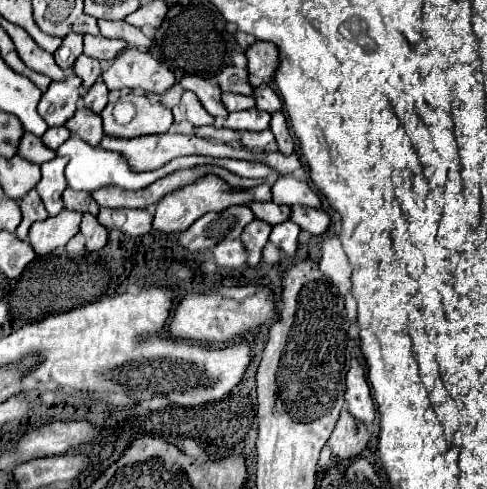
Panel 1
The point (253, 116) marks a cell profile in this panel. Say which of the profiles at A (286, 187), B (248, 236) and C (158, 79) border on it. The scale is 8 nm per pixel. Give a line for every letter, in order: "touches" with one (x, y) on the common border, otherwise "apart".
A: apart
B: apart
C: apart

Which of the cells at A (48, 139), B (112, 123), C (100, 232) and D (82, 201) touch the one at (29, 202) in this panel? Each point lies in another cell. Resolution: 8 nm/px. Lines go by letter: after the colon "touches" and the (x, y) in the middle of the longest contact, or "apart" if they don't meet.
A: apart
B: apart
C: apart
D: apart

